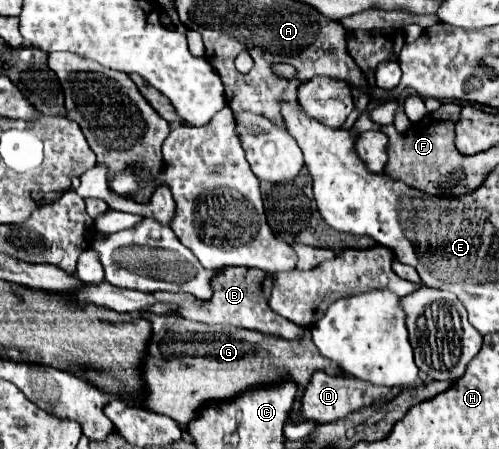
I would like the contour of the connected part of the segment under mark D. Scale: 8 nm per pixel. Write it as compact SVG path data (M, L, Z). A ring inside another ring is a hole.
M315 372L303 396L303 416L319 424L325 424L325 422L339 420L341 416L347 416L357 408L363 408L365 404L377 404L381 400L389 400L389 396L391 396L391 390L385 386L373 386L353 376L329 376L325 372Z

